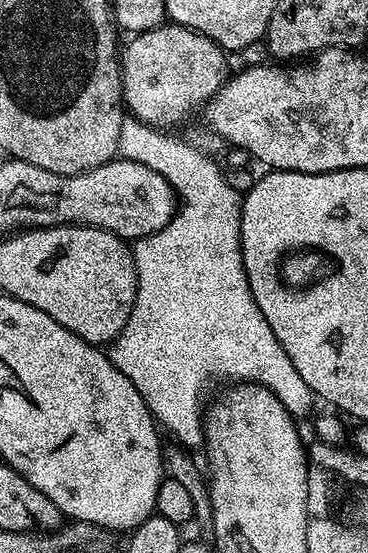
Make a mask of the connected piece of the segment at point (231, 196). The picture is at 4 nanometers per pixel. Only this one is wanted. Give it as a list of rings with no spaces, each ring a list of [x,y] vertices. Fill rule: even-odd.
[[[125,118],[122,119],[119,126],[119,146],[117,151],[120,159],[130,160],[131,162],[143,162],[143,166],[151,166],[151,170],[155,170],[155,174],[163,174],[163,178],[167,178],[167,182],[179,197],[179,207],[177,214],[171,218],[171,222],[167,226],[163,226],[163,230],[159,230],[150,236],[145,236],[142,240],[138,240],[132,245],[133,261],[137,264],[137,302],[133,305],[131,314],[127,318],[127,326],[123,326],[123,330],[117,335],[117,339],[108,345],[107,355],[113,365],[133,383],[135,390],[139,390],[143,402],[147,402],[147,406],[158,425],[164,431],[166,428],[177,439],[174,441],[178,445],[193,450],[196,444],[198,447],[203,440],[203,413],[207,408],[205,391],[212,384],[219,383],[220,380],[229,380],[225,382],[256,382],[262,384],[264,388],[270,388],[279,398],[279,402],[283,402],[285,409],[295,418],[302,418],[301,416],[305,415],[308,417],[314,411],[313,403],[315,403],[315,397],[307,386],[307,382],[303,382],[303,377],[299,374],[299,370],[295,370],[295,366],[291,362],[291,358],[287,356],[287,350],[283,350],[279,338],[275,338],[271,326],[267,326],[267,318],[263,318],[263,314],[259,310],[259,306],[251,292],[249,279],[245,273],[243,254],[241,253],[242,193],[236,192],[228,185],[226,173],[223,169],[221,170],[220,166],[207,153],[200,152],[195,145],[188,144],[187,141],[180,140],[177,136],[169,135],[173,134],[151,127],[144,119],[129,120],[129,118]]]

